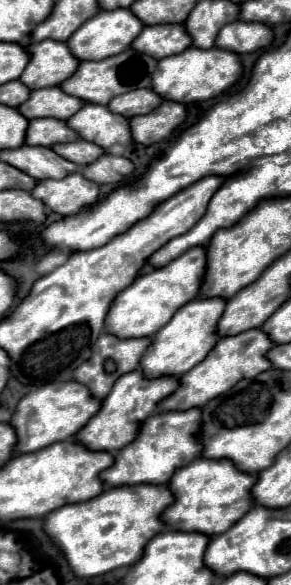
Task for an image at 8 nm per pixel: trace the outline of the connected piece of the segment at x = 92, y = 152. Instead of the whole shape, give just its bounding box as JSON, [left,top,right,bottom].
[53,141,105,165]

